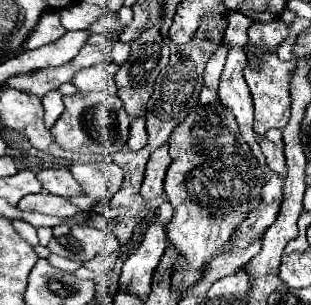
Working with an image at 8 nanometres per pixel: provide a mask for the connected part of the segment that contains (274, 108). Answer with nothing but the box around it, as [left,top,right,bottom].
[243,51,295,133]

